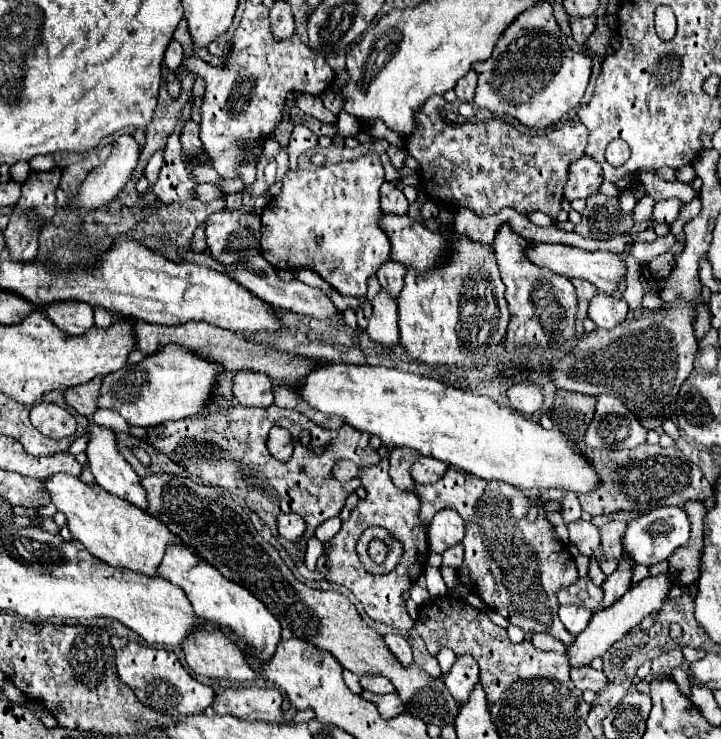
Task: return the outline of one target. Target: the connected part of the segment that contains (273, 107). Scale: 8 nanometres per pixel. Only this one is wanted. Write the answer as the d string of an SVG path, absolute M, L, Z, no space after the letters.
M246 1L240 25L232 37L232 49L224 57L222 67L214 67L196 55L183 62L187 70L196 71L206 81L200 139L210 165L222 177L238 177L236 167L244 157L244 149L240 145L260 143L274 131L282 119L284 97L290 91L320 97L334 81L332 67L326 59L304 45L298 35L282 41L274 39L268 13L270 11L262 3L252 5Z

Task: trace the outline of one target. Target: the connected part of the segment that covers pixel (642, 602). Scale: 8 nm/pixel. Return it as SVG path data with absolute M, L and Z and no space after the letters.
M670 573L666 575L658 575L658 577L646 577L642 579L638 585L634 585L626 595L622 595L622 599L618 599L612 607L596 611L588 623L588 627L576 637L574 645L568 647L568 657L570 657L570 665L572 667L582 667L588 665L594 657L602 657L612 643L616 643L618 639L622 639L632 627L640 625L640 621L658 611L668 595L668 589L674 585L674 581L670 579Z

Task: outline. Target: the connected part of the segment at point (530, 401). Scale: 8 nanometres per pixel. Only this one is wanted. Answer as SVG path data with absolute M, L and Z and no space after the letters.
M518 383L508 391L510 405L522 415L534 415L542 405L542 393L536 385Z

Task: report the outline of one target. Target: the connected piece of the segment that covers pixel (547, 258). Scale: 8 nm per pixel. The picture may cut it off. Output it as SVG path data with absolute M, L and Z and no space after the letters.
M538 243L532 249L528 249L530 261L538 263L540 267L546 267L554 273L566 275L566 277L582 277L586 281L590 281L592 285L598 287L598 291L612 295L618 287L622 277L626 275L626 261L622 259L622 255L618 253L610 253L610 251L584 251L578 247L570 247L570 245L550 245L550 243Z

